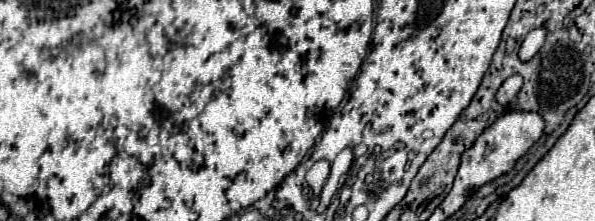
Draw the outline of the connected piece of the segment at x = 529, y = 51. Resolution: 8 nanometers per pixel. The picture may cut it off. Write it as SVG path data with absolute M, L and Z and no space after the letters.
M537 27L537 29L533 29L527 37L525 37L525 41L521 43L521 49L519 49L519 59L525 63L527 59L533 59L535 57L535 53L543 47L543 43L545 43L545 27Z

